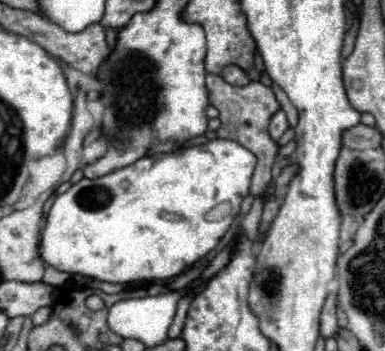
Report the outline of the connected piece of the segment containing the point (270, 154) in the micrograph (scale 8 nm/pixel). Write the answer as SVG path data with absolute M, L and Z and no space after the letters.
M218 74L206 76L206 86L210 92L210 104L218 108L220 120L222 120L222 126L218 130L218 138L238 140L244 148L252 150L258 156L258 166L256 166L254 176L252 176L250 194L254 198L256 196L264 198L270 190L272 164L274 164L274 158L278 152L278 144L268 134L268 122L270 122L272 114L276 114L280 110L280 104L278 104L270 86L264 86L262 82L248 82L248 84L252 84L252 86L232 86Z

